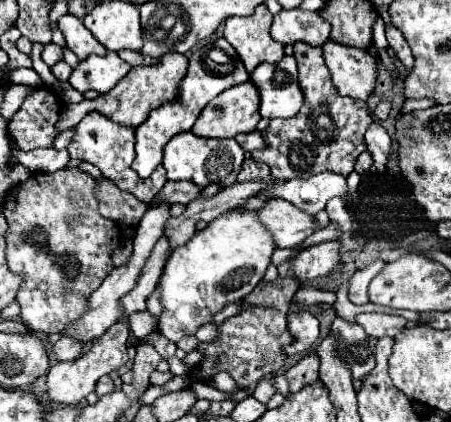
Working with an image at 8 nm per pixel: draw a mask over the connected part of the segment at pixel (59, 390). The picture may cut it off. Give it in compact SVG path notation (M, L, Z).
M118 322L118 324L110 326L104 336L96 338L96 342L90 342L84 348L80 358L70 360L70 362L56 362L50 368L48 378L46 378L46 390L48 390L50 404L70 404L70 406L76 406L82 398L86 398L94 390L94 386L96 386L100 376L110 374L110 372L122 368L128 362L126 338L128 338L128 326Z

